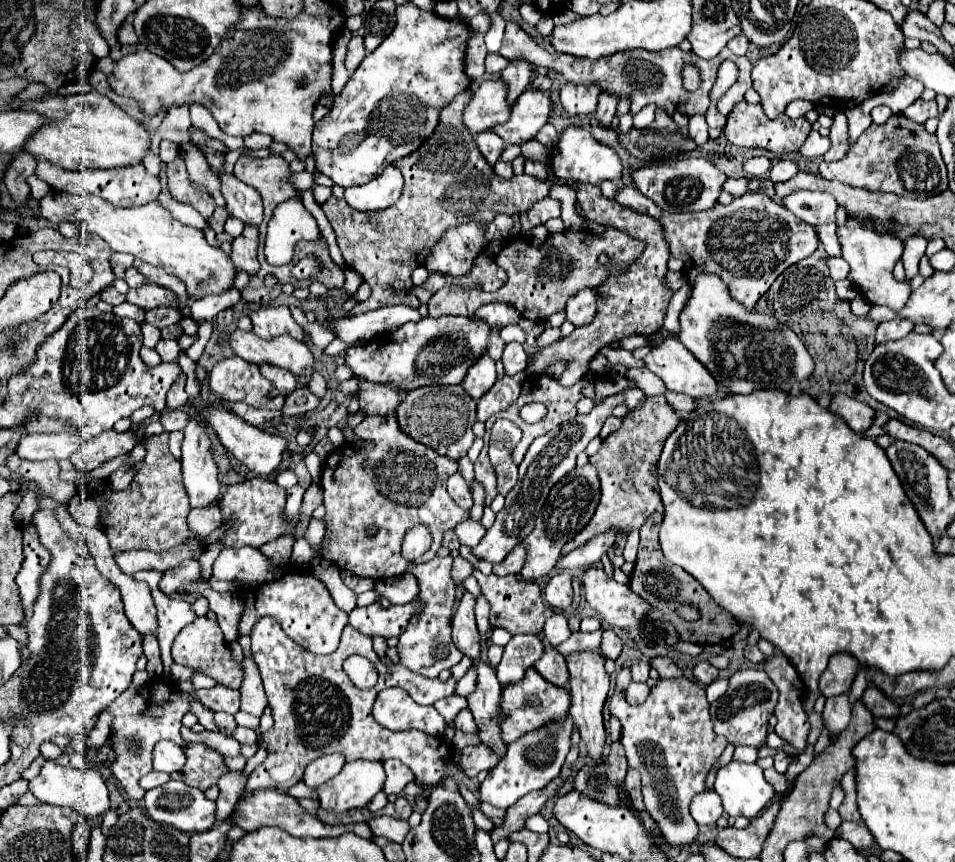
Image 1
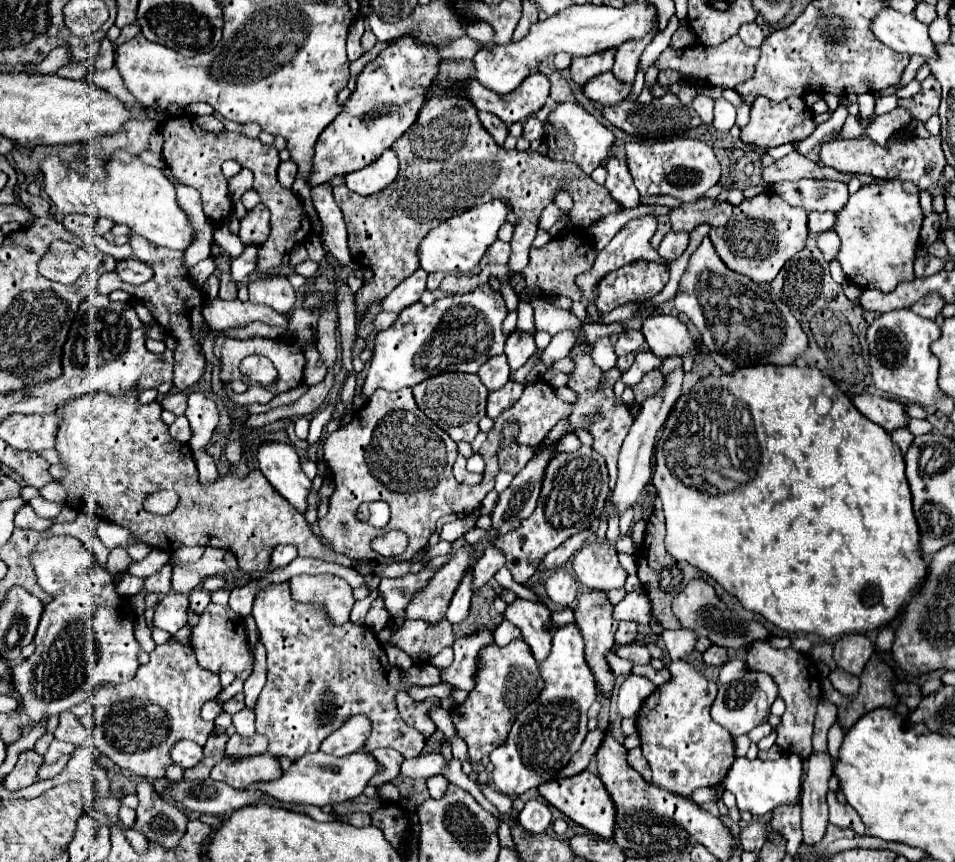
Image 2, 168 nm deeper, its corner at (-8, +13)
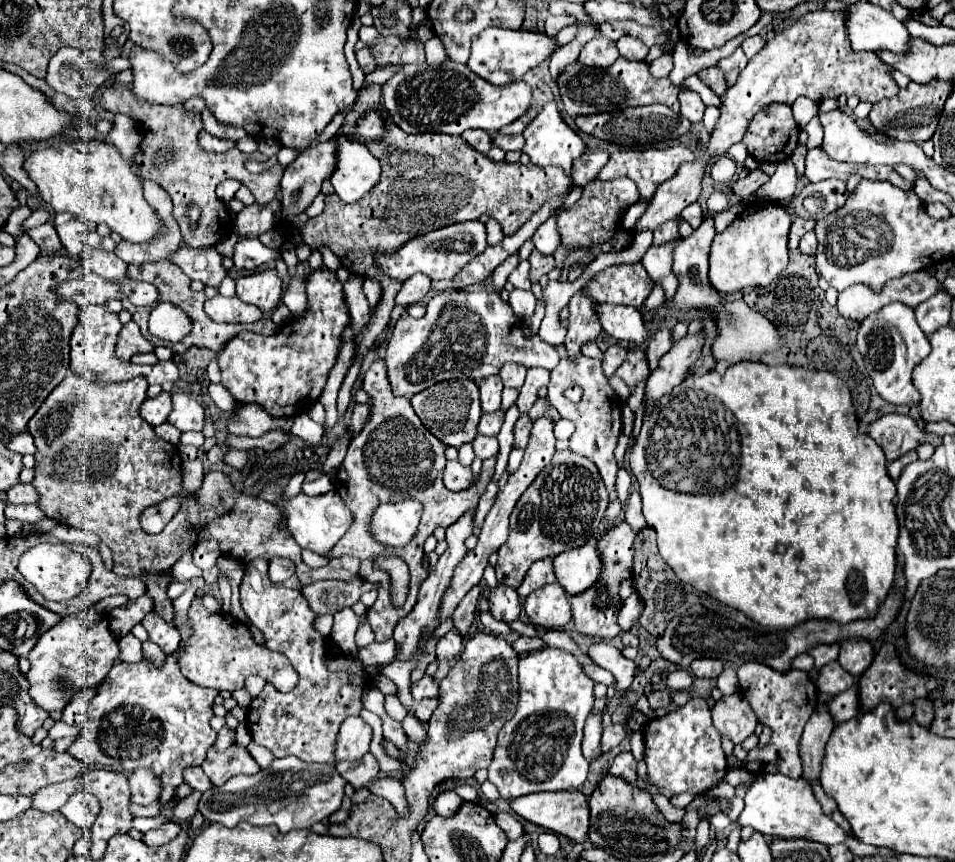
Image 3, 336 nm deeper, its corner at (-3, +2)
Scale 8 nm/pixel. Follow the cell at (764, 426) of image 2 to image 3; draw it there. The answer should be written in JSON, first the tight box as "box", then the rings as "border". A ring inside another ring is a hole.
{"box":[629,361,899,629],"border":[[[739,361],[723,373],[717,369],[705,375],[689,373],[681,385],[663,395],[655,407],[643,415],[641,433],[635,437],[629,451],[629,471],[639,483],[643,501],[643,517],[657,533],[659,553],[683,583],[691,583],[723,605],[743,611],[761,625],[791,629],[807,619],[831,619],[849,623],[855,619],[871,619],[879,603],[887,597],[895,575],[895,547],[899,525],[895,517],[893,497],[895,483],[885,469],[881,447],[859,429],[859,419],[851,401],[851,391],[843,379],[831,371],[809,371],[791,365],[765,365],[757,361]]]}

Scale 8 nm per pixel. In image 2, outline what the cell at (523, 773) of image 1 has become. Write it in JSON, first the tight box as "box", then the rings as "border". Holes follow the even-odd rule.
{"box":[490,622,598,796],"border":[[[574,622],[560,626],[552,638],[552,652],[548,660],[540,662],[540,674],[546,680],[544,690],[516,716],[508,740],[490,754],[490,762],[494,764],[492,782],[498,792],[508,796],[524,794],[546,782],[554,772],[568,764],[570,756],[580,748],[588,734],[586,712],[598,698],[598,688],[584,660],[584,640]],[[534,764],[540,764],[540,768],[534,768]]]}

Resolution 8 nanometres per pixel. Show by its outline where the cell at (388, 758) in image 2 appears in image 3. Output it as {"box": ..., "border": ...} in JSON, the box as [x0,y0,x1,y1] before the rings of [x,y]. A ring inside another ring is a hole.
{"box":[335,753,379,789],"border":[[[365,753],[359,761],[349,763],[349,761],[339,761],[335,765],[335,769],[339,771],[339,775],[343,775],[343,779],[347,783],[351,783],[355,789],[357,787],[367,787],[371,781],[377,779],[379,775],[379,763],[371,753]]]}

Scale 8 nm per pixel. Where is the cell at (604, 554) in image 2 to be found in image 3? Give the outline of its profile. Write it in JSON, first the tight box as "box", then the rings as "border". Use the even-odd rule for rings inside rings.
{"box":[553,543,601,595],"border":[[[585,543],[583,547],[575,547],[553,557],[553,571],[557,583],[567,591],[567,595],[585,591],[599,579],[601,573],[601,561],[595,545]]]}

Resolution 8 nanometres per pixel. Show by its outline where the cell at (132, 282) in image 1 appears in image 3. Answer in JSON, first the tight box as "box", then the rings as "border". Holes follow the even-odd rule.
{"box":[55,213,91,257],"border":[[[55,213],[55,225],[59,223],[59,239],[71,257],[79,257],[87,247],[87,233],[91,230],[71,213]]]}

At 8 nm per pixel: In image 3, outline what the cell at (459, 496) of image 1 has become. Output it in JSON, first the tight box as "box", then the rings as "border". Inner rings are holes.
{"box":[443,461,473,491],"border":[[[447,461],[443,471],[443,483],[449,491],[461,491],[471,485],[473,473],[469,467],[463,467],[459,461]]]}

